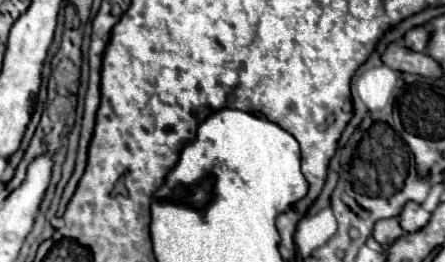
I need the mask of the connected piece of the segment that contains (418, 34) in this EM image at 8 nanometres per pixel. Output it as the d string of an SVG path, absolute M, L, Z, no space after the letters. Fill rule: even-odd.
M415 27L405 33L405 45L413 51L425 53L429 47L429 29L427 27Z

